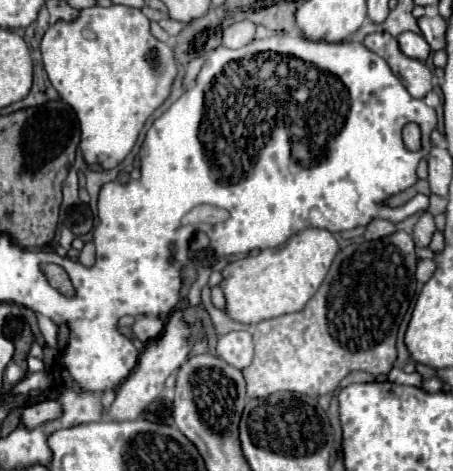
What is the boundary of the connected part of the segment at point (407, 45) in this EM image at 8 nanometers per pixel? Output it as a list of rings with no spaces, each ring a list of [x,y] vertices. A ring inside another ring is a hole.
[[[402,32],[398,36],[398,44],[400,44],[400,50],[410,56],[410,58],[416,58],[416,60],[426,60],[428,54],[430,54],[430,46],[428,42],[424,40],[422,34],[416,34],[416,32]]]

